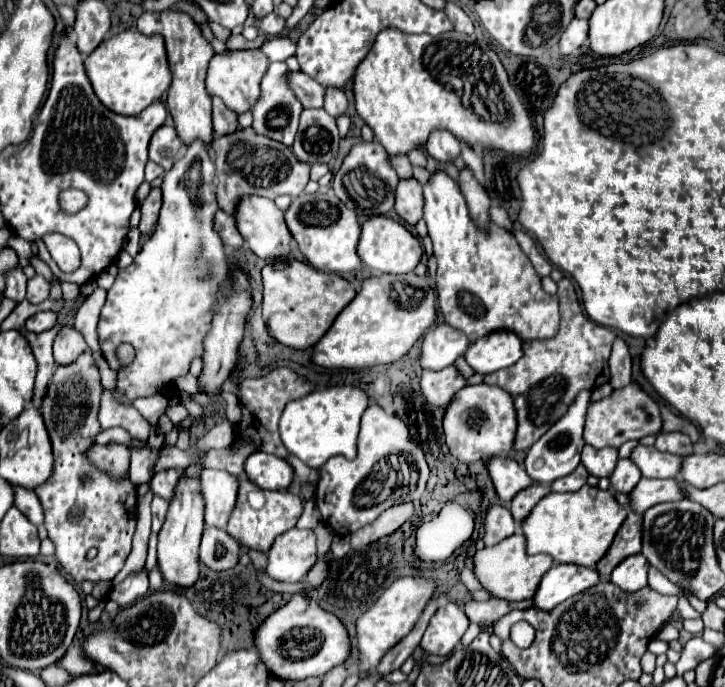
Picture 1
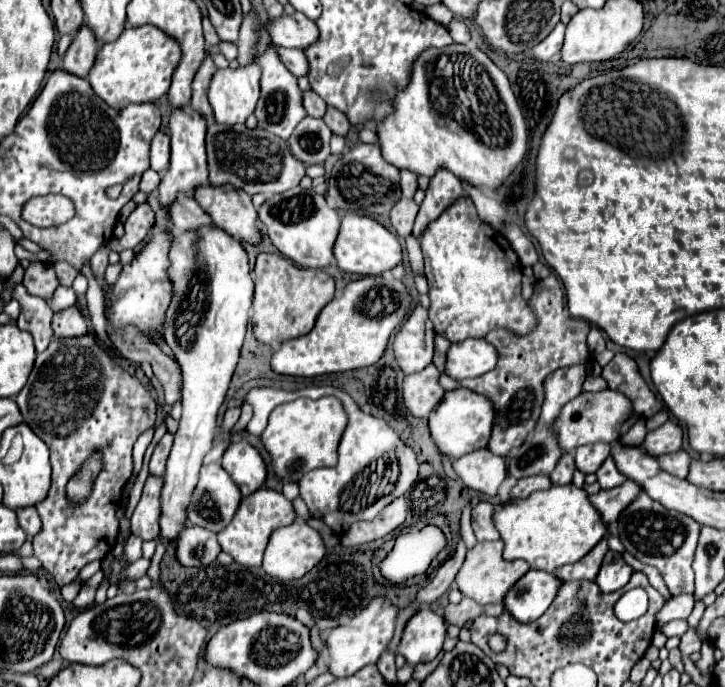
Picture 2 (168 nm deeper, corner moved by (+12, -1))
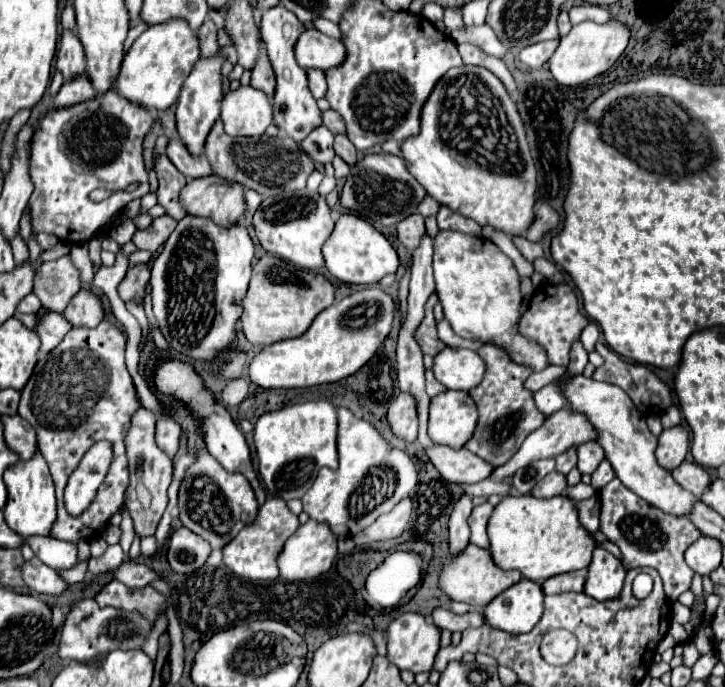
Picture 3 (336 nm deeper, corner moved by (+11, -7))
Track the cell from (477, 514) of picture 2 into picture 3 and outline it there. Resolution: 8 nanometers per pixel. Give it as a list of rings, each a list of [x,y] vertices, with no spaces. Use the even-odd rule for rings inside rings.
[[[489,502],[475,506],[471,516],[469,516],[469,526],[471,526],[471,544],[479,548],[489,548],[489,538],[487,538],[487,522],[493,512],[493,506]]]

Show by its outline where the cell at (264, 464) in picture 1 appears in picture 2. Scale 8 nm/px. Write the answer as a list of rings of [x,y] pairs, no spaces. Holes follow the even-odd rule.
[[[230,442],[224,456],[222,456],[222,468],[232,476],[232,480],[240,486],[242,494],[248,496],[262,488],[266,480],[266,464],[258,450],[246,442]]]

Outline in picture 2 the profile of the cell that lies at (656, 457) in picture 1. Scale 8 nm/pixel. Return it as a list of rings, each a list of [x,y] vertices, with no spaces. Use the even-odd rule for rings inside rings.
[[[678,450],[678,452],[672,452],[672,454],[664,454],[664,456],[658,456],[656,458],[660,462],[660,466],[678,476],[678,478],[686,478],[688,476],[688,466],[690,466],[690,454],[684,452],[684,450]]]

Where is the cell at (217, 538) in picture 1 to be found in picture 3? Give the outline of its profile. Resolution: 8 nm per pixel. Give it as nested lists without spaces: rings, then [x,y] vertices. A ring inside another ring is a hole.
[[[177,528],[169,538],[167,560],[171,568],[179,574],[197,572],[209,558],[211,546],[205,544],[201,536],[187,528]]]

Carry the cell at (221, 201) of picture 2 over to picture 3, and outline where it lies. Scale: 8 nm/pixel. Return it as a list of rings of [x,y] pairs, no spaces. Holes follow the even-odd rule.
[[[213,174],[187,182],[181,190],[181,204],[187,214],[209,218],[223,228],[239,224],[245,218],[243,186]]]

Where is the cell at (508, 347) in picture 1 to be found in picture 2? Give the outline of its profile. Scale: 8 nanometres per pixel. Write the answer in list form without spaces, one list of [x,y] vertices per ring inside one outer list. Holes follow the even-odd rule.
[[[464,340],[450,346],[446,354],[446,374],[454,380],[476,378],[490,372],[498,362],[496,350],[486,340]]]

